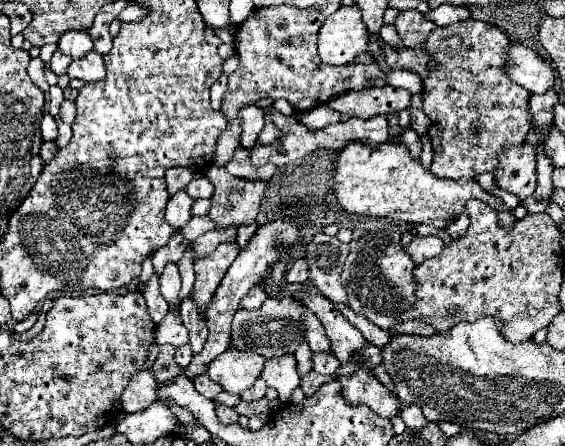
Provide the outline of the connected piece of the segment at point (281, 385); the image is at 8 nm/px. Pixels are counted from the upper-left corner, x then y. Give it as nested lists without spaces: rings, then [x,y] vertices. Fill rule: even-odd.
[[[282,354],[266,360],[262,370],[262,380],[278,392],[278,400],[290,402],[290,394],[300,384],[300,376],[296,372],[294,354]]]

